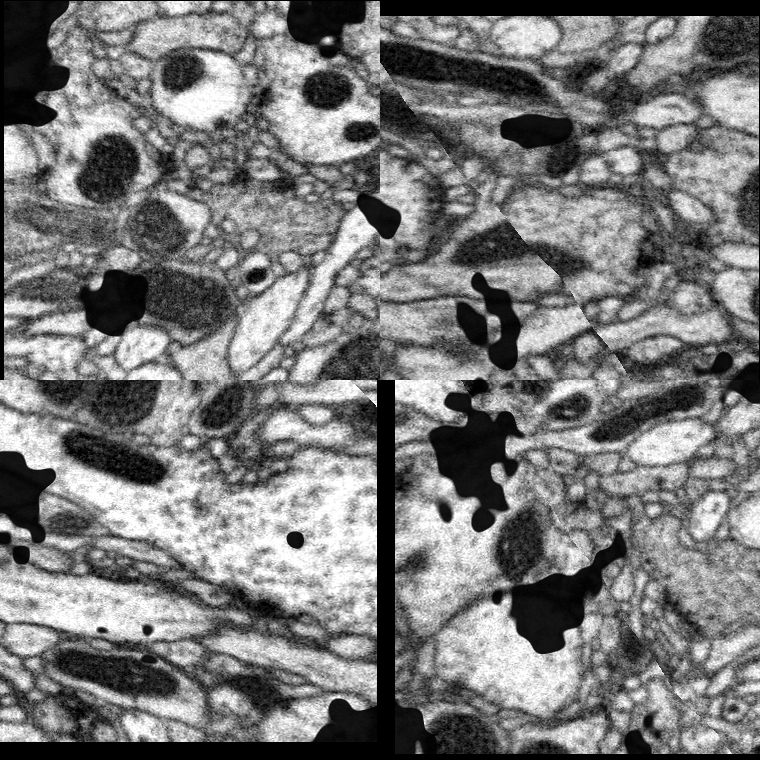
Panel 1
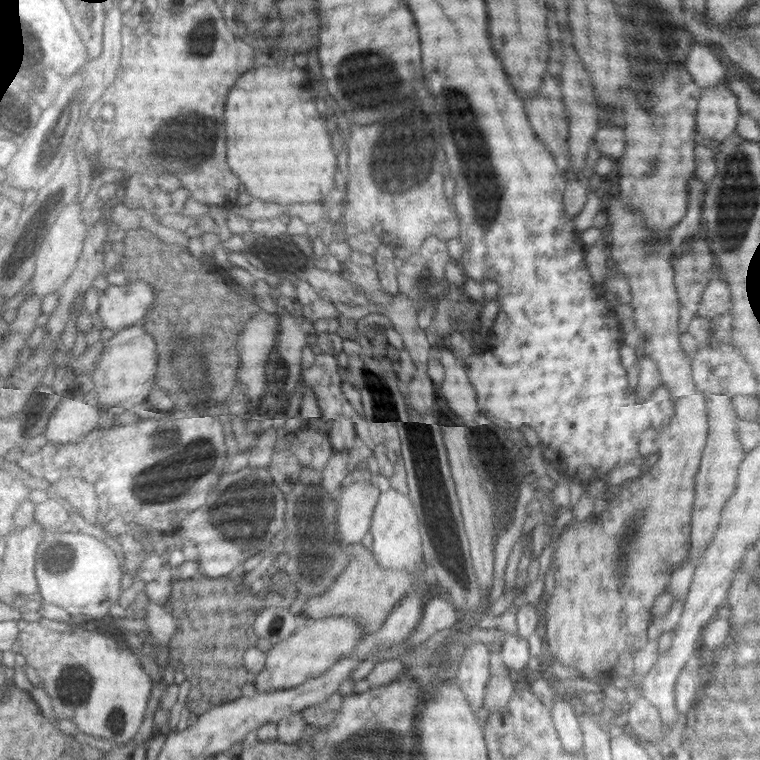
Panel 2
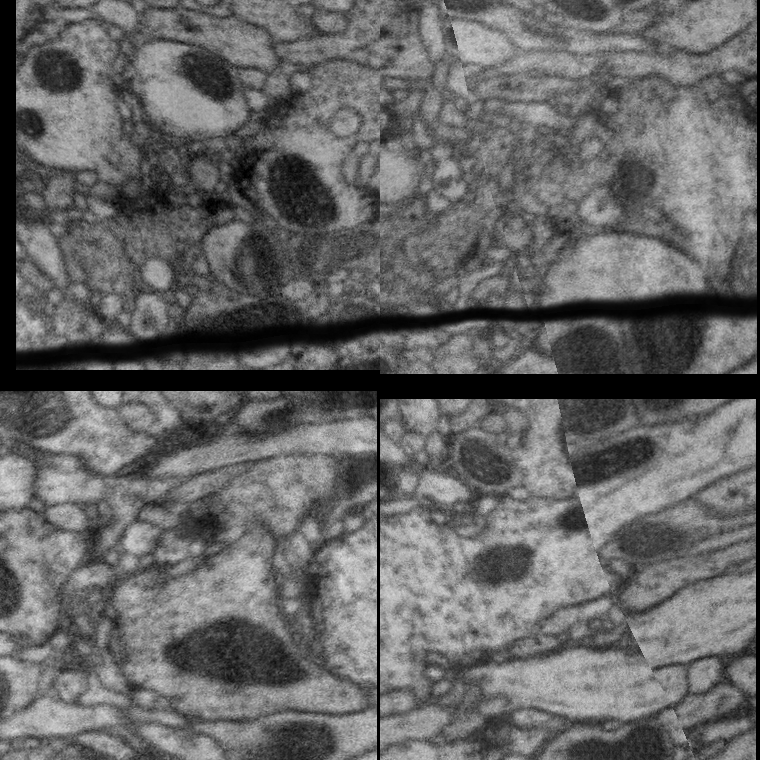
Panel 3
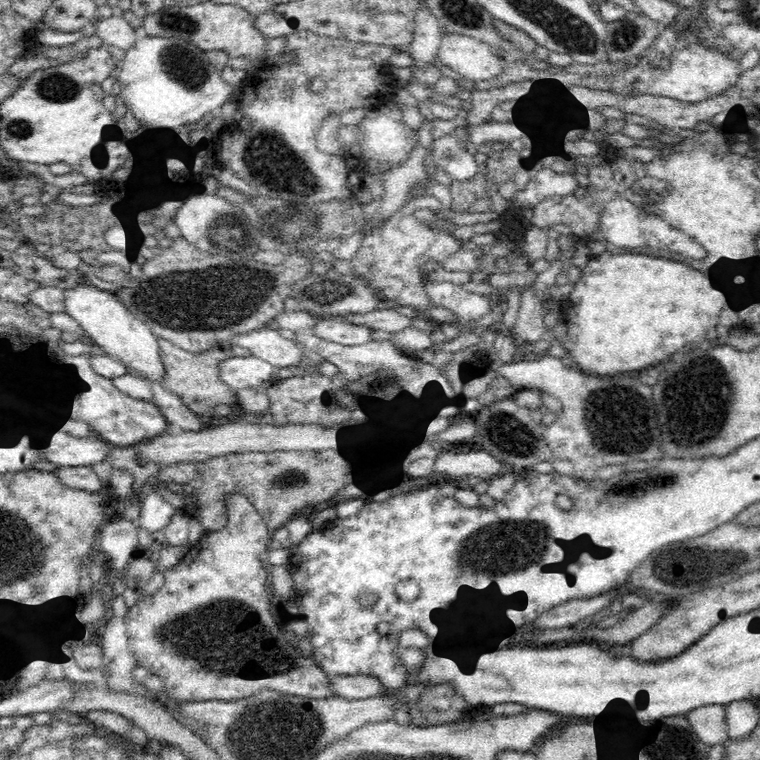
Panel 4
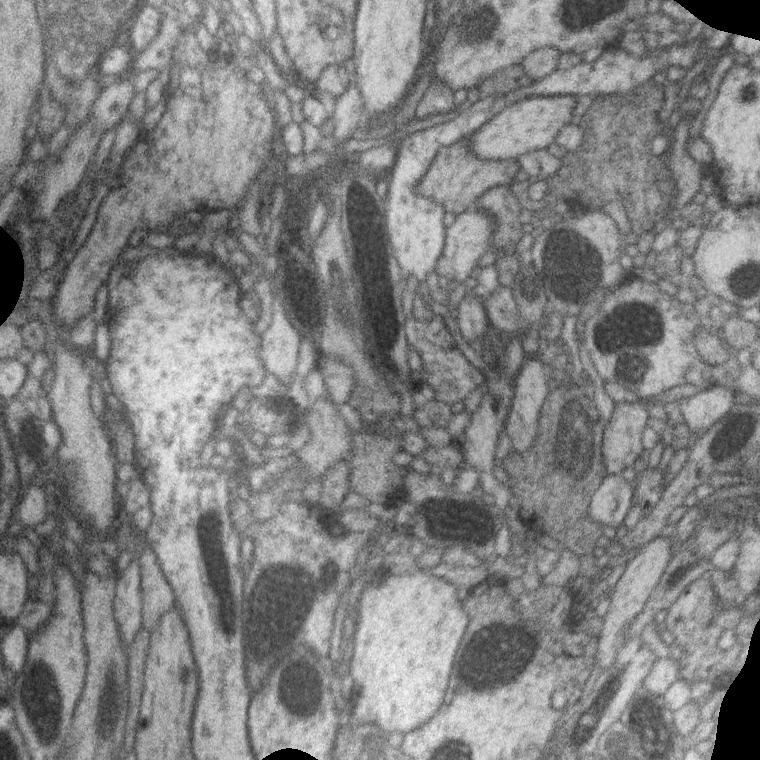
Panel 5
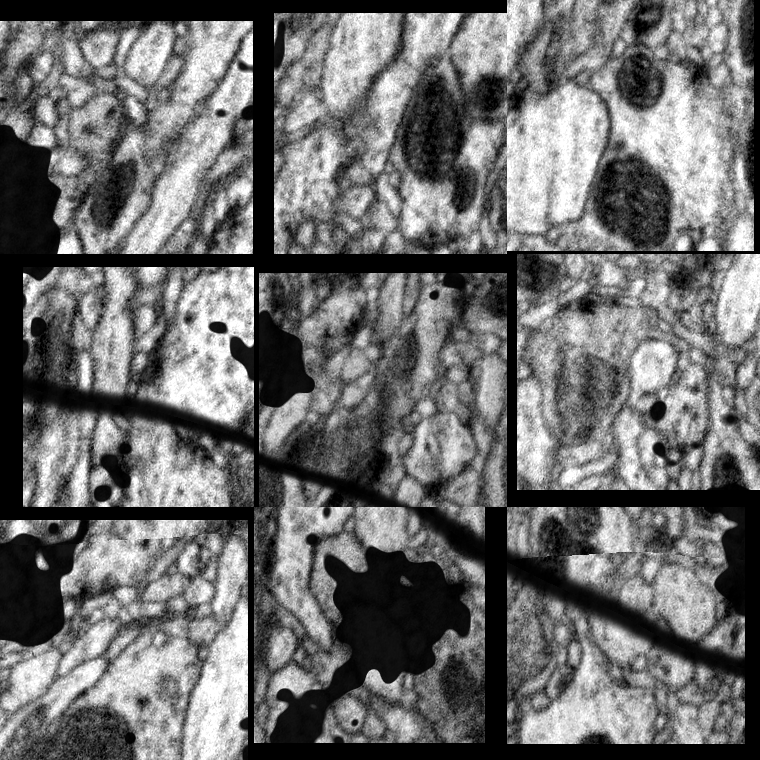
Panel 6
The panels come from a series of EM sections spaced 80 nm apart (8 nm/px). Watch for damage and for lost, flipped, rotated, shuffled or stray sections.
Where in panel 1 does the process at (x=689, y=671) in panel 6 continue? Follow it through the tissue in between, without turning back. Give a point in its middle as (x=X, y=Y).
(x=220, y=31)

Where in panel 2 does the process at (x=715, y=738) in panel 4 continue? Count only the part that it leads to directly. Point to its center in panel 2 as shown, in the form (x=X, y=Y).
(x=718, y=115)

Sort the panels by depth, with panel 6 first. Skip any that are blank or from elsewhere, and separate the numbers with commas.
6, 5, 2, 1, 3, 4

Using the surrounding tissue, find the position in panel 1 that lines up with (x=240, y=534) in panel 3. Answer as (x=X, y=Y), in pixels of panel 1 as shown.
(x=537, y=173)

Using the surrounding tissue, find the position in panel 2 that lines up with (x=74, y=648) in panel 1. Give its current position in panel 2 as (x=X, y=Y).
(x=721, y=150)

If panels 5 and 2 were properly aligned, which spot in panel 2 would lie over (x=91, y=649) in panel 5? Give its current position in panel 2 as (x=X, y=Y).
(x=615, y=73)

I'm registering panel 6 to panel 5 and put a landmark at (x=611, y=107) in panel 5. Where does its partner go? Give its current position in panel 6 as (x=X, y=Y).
(x=429, y=695)

